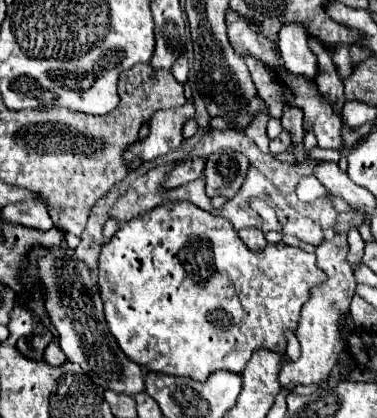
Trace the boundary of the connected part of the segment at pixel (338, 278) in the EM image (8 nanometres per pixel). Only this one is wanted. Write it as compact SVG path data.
M329 234L323 238L323 242L317 246L317 266L325 272L327 280L321 282L311 290L309 302L301 310L299 330L297 338L301 342L301 358L287 366L287 372L279 374L281 384L319 384L325 380L331 372L331 368L337 364L339 354L345 350L345 340L351 334L351 330L343 330L341 322L349 314L349 304L355 294L355 278L353 270L347 264L347 234Z

